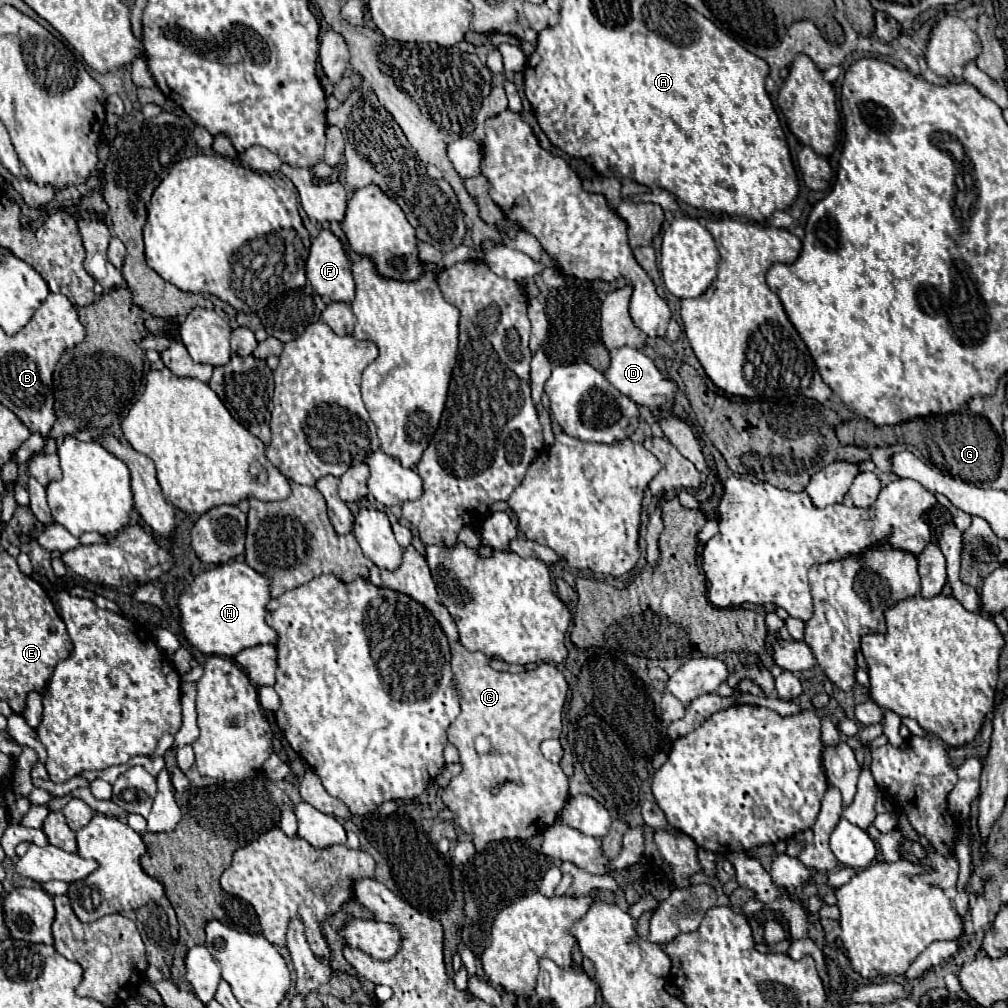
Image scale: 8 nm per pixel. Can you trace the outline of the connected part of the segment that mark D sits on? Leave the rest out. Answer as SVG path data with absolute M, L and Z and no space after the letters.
M622 346L612 356L612 362L610 362L610 366L608 366L608 370L604 374L610 380L610 384L616 386L622 394L632 398L636 404L648 406L648 408L656 408L656 406L662 406L666 402L672 402L676 392L678 392L678 384L666 372L662 372L650 356L646 356L638 348Z

